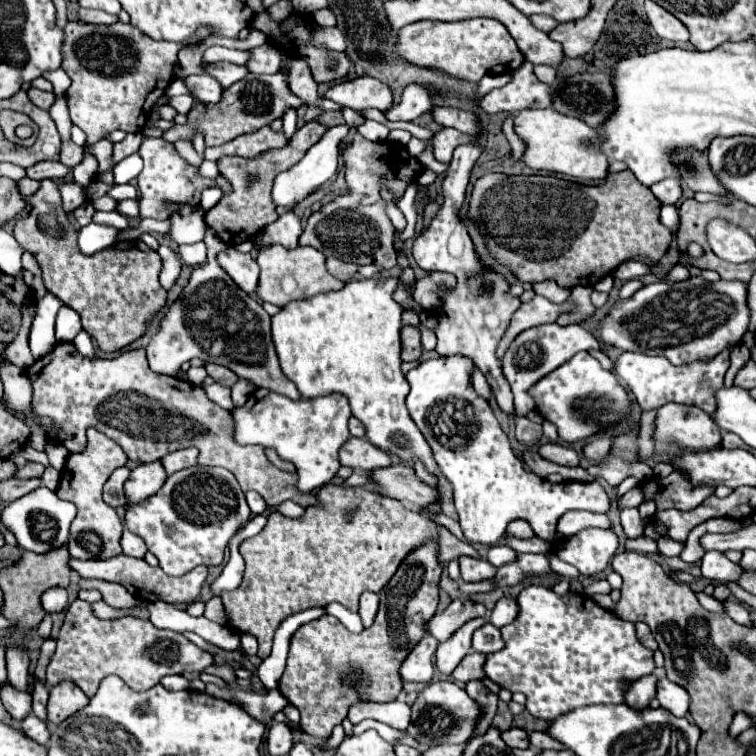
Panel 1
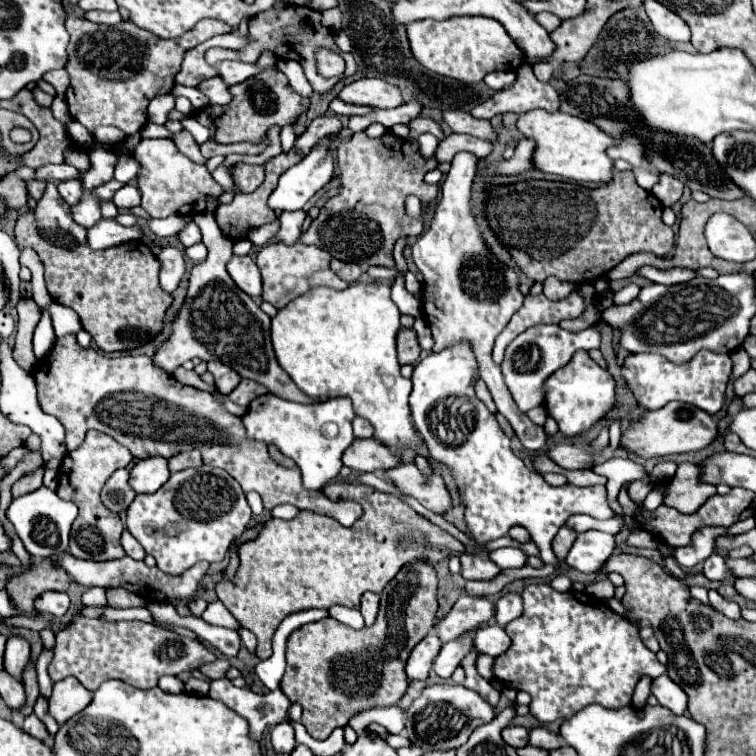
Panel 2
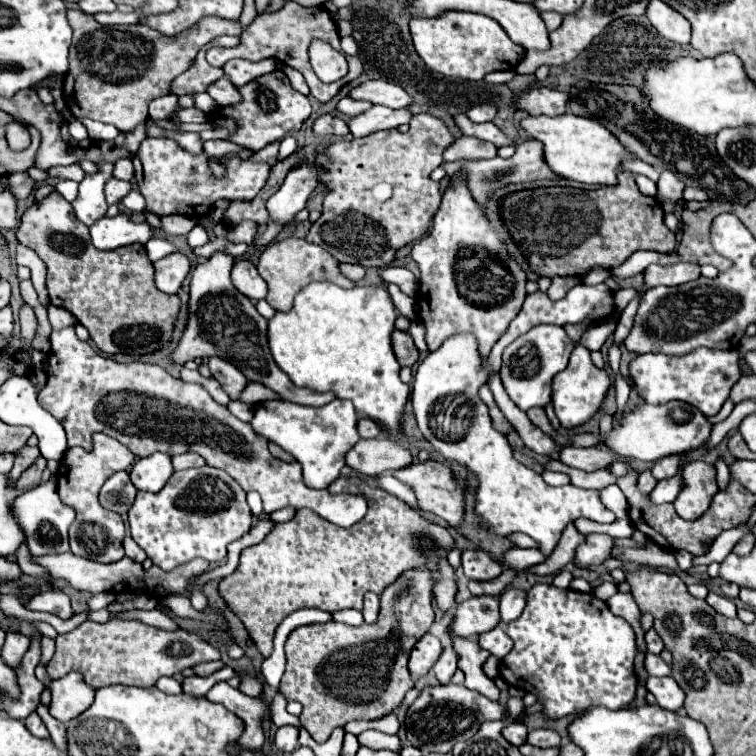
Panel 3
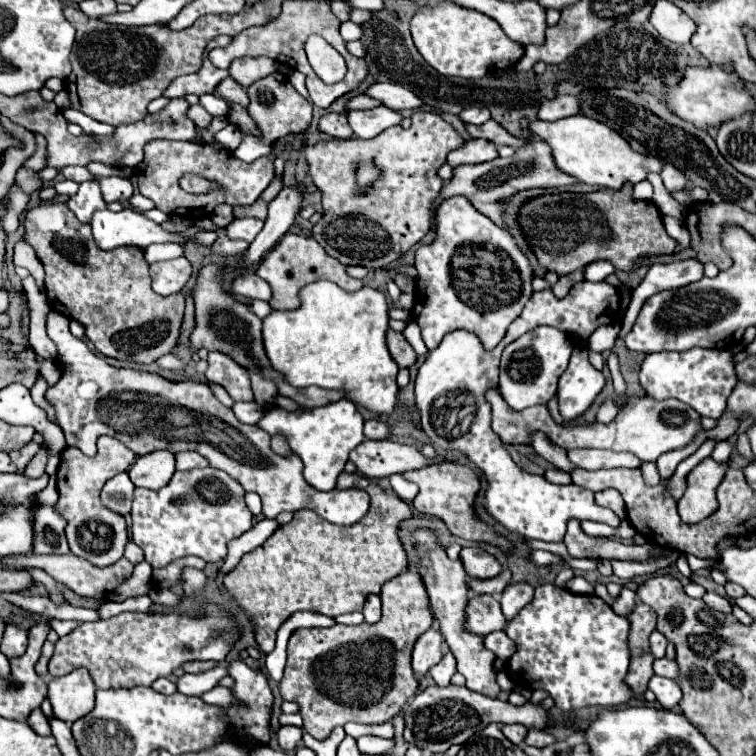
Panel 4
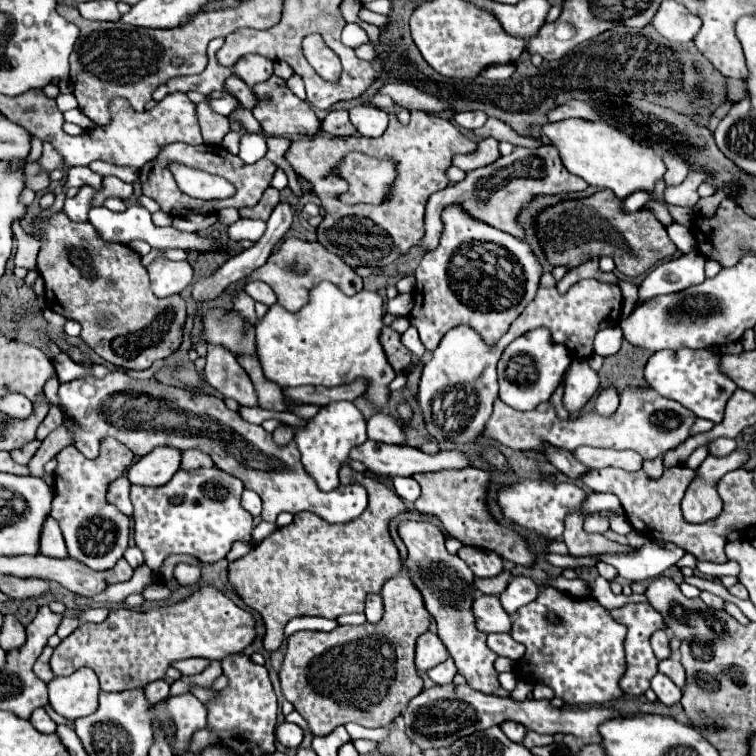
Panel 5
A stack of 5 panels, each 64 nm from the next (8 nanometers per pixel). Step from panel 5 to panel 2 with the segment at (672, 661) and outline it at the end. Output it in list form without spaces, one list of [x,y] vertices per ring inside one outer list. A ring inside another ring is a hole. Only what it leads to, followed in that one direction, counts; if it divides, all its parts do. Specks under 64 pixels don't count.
[[[548,584],[526,586],[522,592],[522,600],[524,600],[522,616],[512,620],[504,628],[512,644],[504,654],[494,658],[492,674],[502,686],[528,692],[532,698],[530,714],[540,722],[570,718],[570,714],[576,714],[578,710],[590,704],[622,708],[630,704],[634,686],[642,676],[656,678],[666,672],[666,666],[662,666],[656,660],[656,654],[642,644],[638,636],[638,626],[634,626],[624,616],[612,612],[606,602],[576,590],[560,594]]]

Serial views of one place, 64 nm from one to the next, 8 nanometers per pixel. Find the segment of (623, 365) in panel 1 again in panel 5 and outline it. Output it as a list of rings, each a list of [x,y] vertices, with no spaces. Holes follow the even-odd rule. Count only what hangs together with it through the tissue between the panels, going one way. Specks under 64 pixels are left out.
[[[684,348],[654,352],[644,368],[646,386],[656,390],[664,398],[672,398],[680,402],[682,406],[692,410],[698,418],[708,418],[718,424],[724,416],[726,400],[736,390],[732,378],[726,378],[726,374],[720,372],[720,357],[719,353],[713,354],[707,349]]]

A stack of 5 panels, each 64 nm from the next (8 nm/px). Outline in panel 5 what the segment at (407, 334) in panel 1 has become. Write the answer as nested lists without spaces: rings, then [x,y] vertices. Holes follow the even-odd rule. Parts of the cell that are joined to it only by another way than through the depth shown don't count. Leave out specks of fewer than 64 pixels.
[[[384,328],[382,330],[382,346],[384,346],[384,352],[388,356],[388,362],[392,364],[392,368],[398,372],[402,372],[404,368],[408,368],[412,364],[412,352],[400,342],[400,334],[394,332],[392,328]]]

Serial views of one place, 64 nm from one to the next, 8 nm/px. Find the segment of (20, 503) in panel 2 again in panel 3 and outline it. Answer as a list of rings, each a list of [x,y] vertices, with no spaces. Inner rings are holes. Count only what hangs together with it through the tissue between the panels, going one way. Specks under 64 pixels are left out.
[[[54,482],[40,484],[24,494],[20,494],[12,502],[12,516],[16,518],[18,526],[22,528],[26,536],[26,546],[30,548],[30,554],[34,558],[38,556],[48,556],[48,554],[62,554],[68,548],[68,528],[74,522],[74,508],[66,506],[56,492]]]

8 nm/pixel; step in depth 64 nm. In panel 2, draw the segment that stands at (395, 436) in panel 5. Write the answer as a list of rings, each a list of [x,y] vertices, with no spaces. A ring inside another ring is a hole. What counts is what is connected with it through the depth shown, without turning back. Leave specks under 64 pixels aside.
[[[354,418],[352,428],[354,428],[354,436],[356,436],[356,438],[372,438],[372,426],[370,426],[366,420]]]

